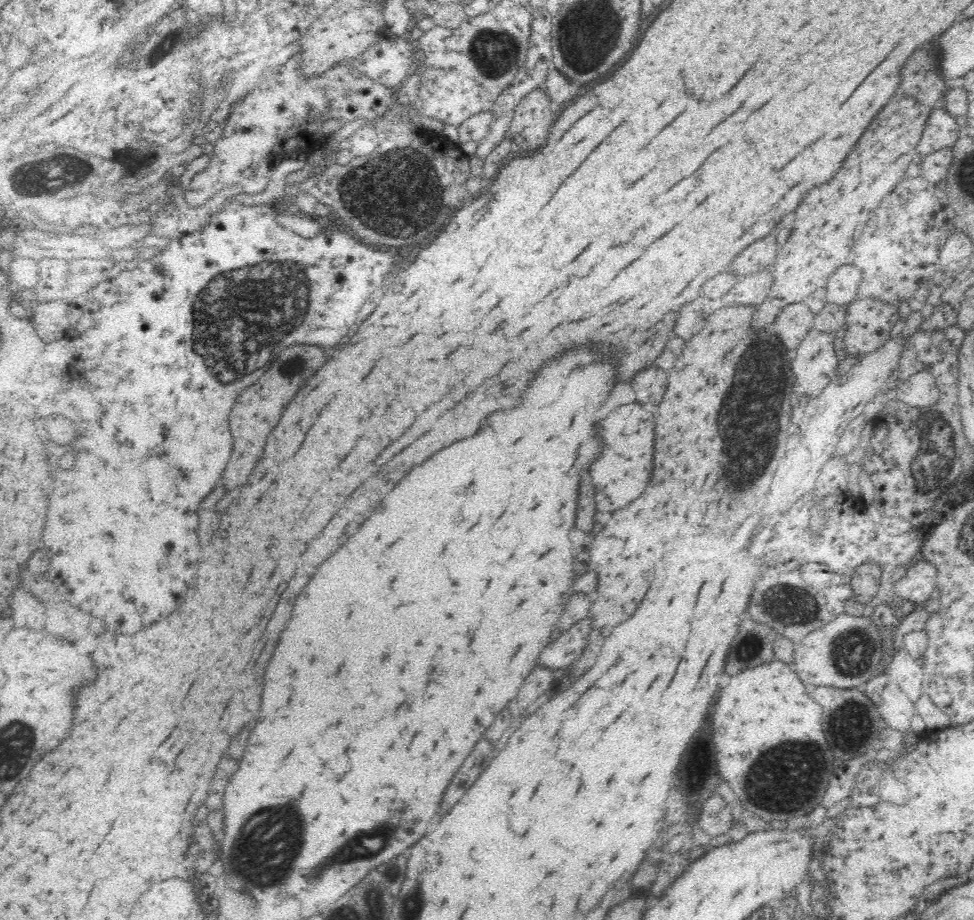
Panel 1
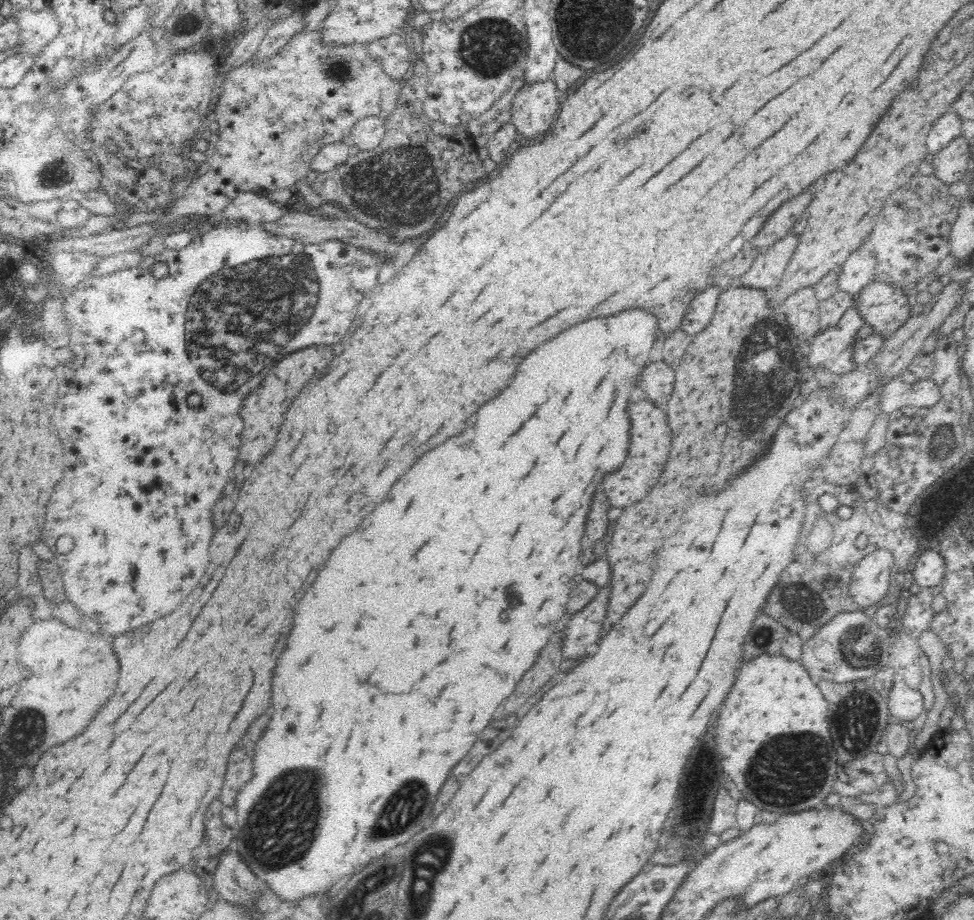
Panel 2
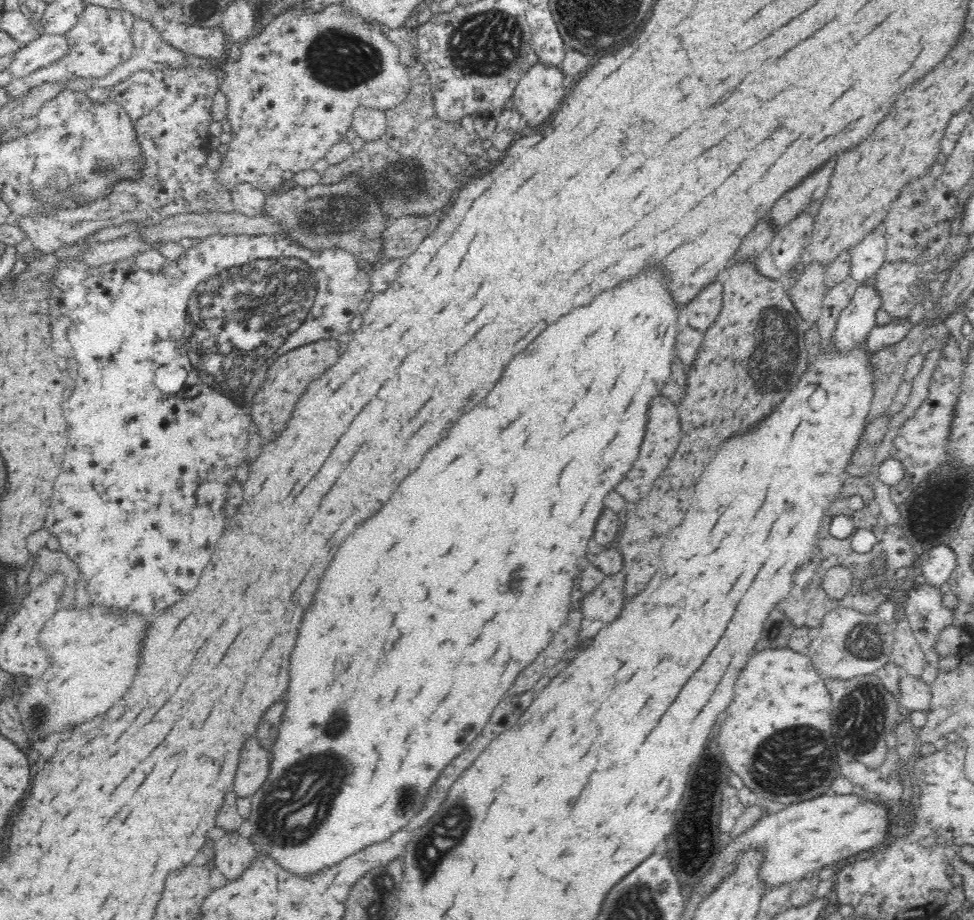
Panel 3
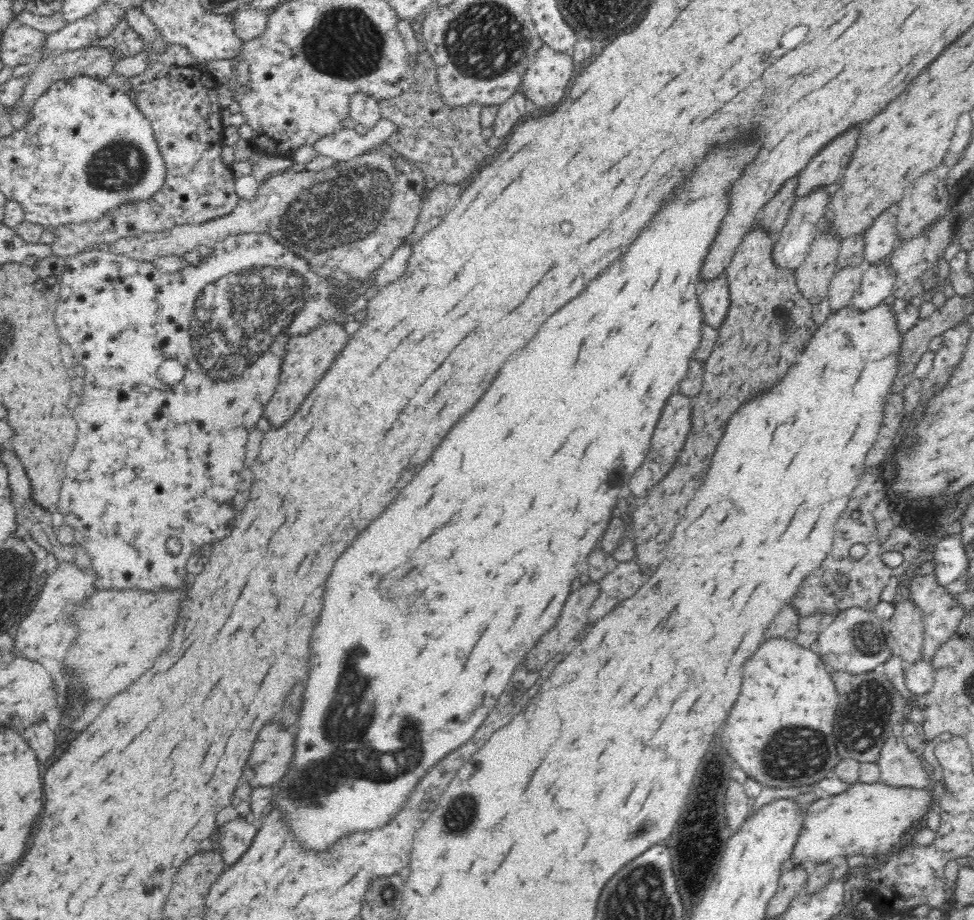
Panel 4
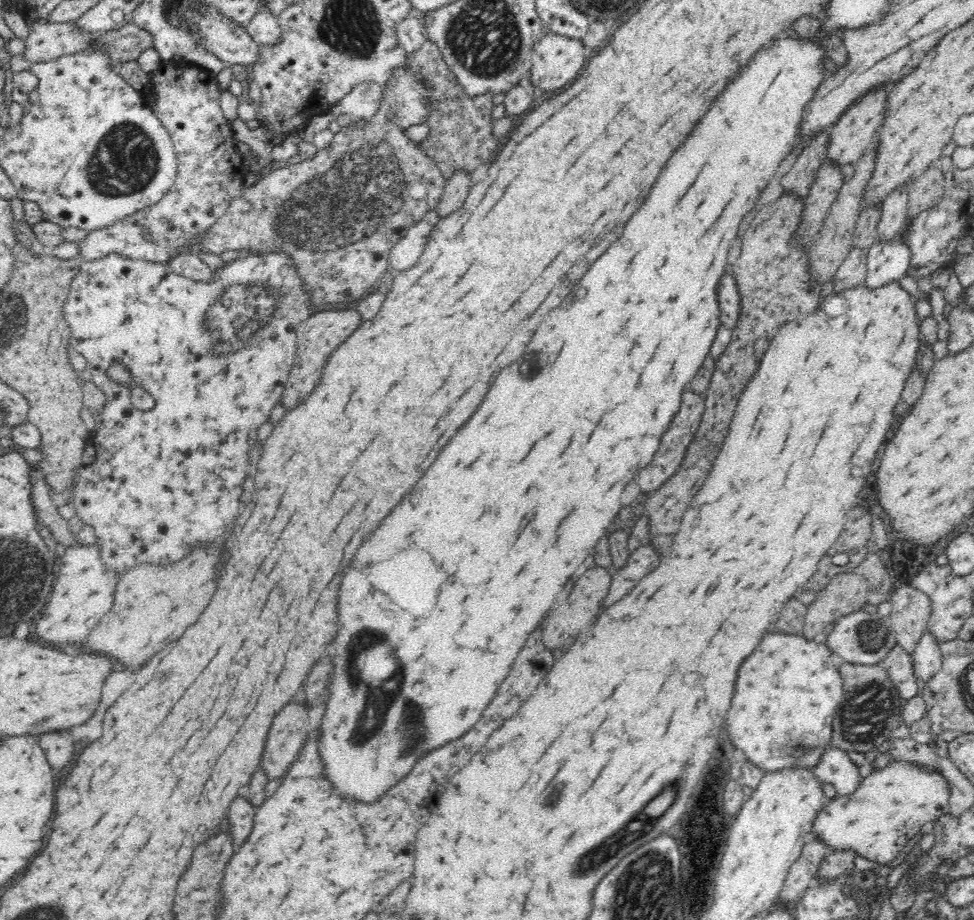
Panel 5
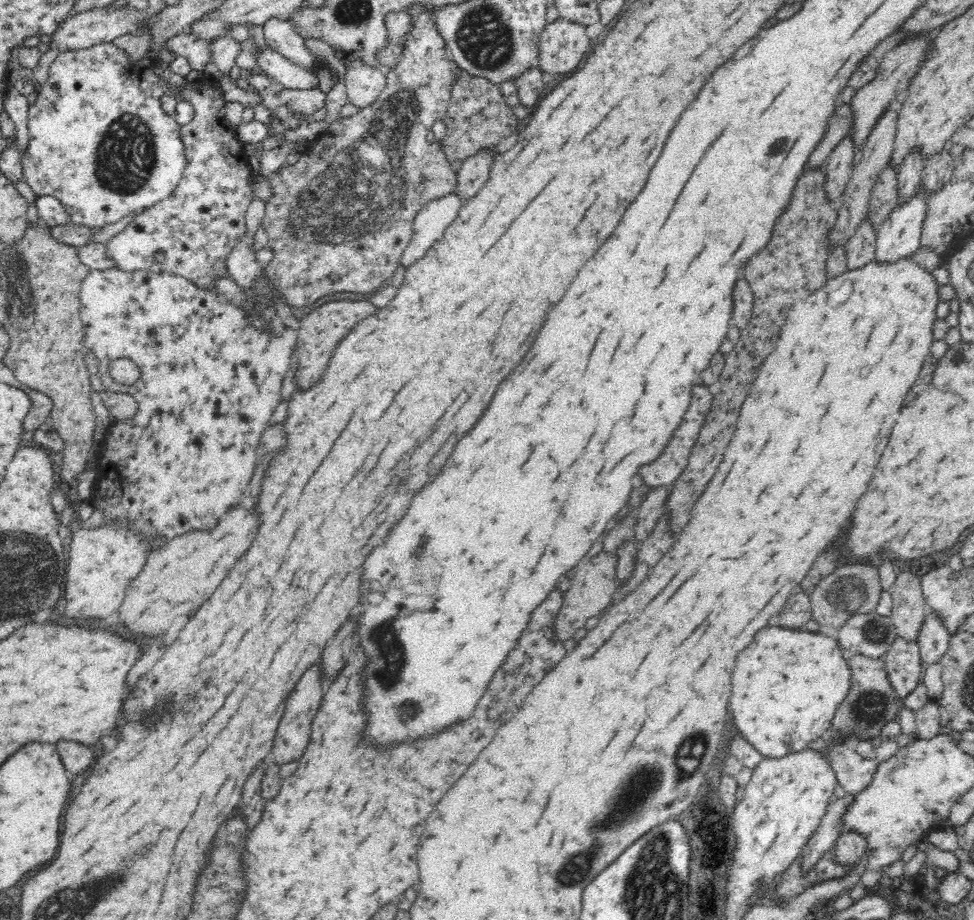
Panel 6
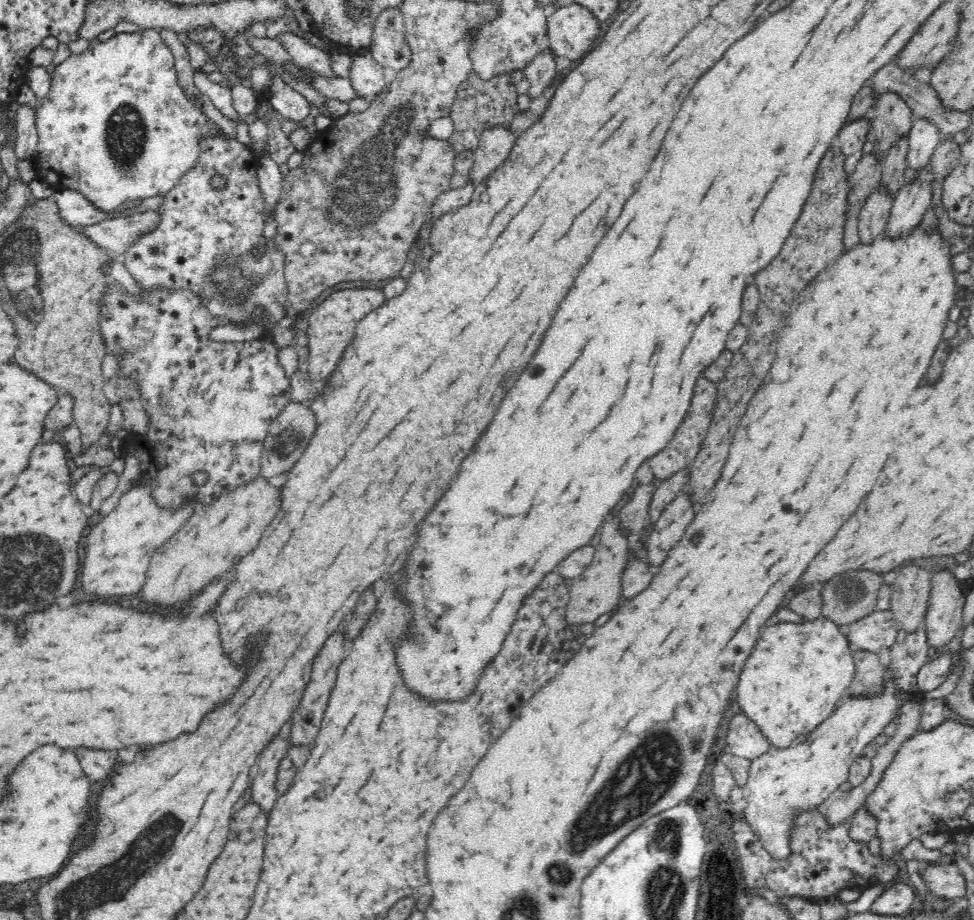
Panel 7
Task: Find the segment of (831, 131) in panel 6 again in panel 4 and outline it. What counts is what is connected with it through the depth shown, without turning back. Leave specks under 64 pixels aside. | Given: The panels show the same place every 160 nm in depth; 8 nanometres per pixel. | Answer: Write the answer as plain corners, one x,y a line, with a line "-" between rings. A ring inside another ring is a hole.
792,178
790,182
786,182
786,186
778,192
778,196
774,196
774,200
770,200
764,210
762,210
762,218
756,222
758,228
776,234
780,232
780,228
786,224
786,218
790,214
792,204
796,202
796,178

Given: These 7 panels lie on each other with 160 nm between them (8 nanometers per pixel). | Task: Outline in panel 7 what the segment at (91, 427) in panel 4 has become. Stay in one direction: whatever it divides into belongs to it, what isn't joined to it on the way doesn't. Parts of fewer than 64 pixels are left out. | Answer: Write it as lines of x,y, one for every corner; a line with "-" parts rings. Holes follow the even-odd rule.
109,280
106,282
106,290
100,298
98,304
98,328
100,329
100,337
106,345
107,354
114,355
118,359
118,370
114,372
118,380
122,378
128,379
137,388
140,402
146,409
148,415
148,428
146,432
130,431
126,434
126,438
122,440
122,455
131,454
140,463
140,476
136,478
133,486
146,485
151,486
150,495
154,497
156,505
160,505
162,509
168,511
177,511
186,501
194,501
195,504
209,505
214,499
231,493
240,485
245,485
253,481
260,475
261,470
261,452
263,441
268,434
270,423
284,410
284,407
290,401
290,379
286,377
282,365
280,365
277,353
282,349
283,343
275,340
252,340
252,341
236,341
236,342
216,342
209,334
212,329
223,325
222,318
215,316
202,302
202,299
191,290
186,288
170,289
170,288
138,288
140,294
134,296
130,294
119,282
-
196,471
202,471
207,474
207,480
202,485
196,485
192,479

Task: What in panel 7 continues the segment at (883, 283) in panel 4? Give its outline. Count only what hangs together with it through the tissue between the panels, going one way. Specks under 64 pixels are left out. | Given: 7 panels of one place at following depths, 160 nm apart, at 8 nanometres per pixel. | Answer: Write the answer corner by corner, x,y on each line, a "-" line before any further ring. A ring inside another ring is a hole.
928,168
918,172
917,179
911,183
907,181
901,185
895,194
890,214
886,220
886,236
896,240
908,236
910,230
918,228
925,212
930,208
932,187
930,180
935,180
934,173

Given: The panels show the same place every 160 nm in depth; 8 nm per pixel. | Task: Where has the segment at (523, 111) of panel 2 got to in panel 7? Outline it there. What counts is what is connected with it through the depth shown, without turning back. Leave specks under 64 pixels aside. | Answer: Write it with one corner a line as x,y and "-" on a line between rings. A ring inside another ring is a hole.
572,4
548,13
546,36
554,58
582,58
596,47
598,34
598,20
583,6

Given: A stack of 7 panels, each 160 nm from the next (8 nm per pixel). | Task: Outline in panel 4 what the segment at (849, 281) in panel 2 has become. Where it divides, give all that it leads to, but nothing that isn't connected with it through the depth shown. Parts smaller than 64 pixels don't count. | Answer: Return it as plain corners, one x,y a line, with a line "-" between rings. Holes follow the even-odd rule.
891,207
876,217
872,226
866,230
862,267
888,260
896,246
898,246
897,215
894,207

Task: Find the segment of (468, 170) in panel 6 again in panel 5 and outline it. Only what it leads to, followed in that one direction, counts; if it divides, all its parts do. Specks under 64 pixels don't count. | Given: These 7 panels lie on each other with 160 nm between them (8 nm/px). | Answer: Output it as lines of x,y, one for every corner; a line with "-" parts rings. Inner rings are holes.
456,171
444,184
444,190
440,200
438,200
434,211
438,215
438,220
452,214
458,208
462,208
466,194
470,188
470,173

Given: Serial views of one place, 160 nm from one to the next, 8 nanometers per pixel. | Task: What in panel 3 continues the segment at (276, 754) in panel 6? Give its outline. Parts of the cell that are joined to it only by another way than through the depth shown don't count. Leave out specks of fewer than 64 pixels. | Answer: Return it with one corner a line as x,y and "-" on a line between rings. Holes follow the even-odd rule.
256,738
248,740
240,750
236,780
234,780
234,794
236,796
250,796
254,794
266,780
270,766
270,752
260,748

